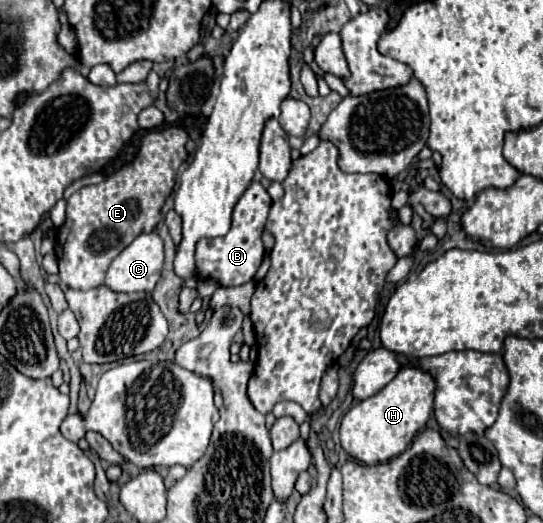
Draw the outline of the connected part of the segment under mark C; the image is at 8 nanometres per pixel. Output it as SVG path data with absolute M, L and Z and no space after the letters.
M156 232L142 234L110 264L106 286L114 292L152 292L160 280L162 264L164 248L160 236Z

